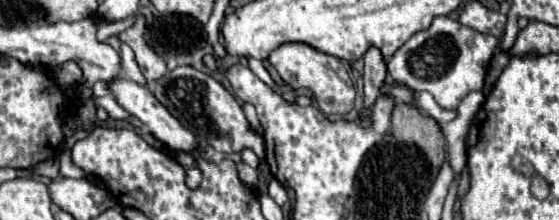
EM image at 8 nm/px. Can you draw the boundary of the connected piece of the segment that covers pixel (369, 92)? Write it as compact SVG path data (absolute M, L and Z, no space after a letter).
M370 48L364 56L364 104L358 116L364 128L370 128L372 124L372 106L382 92L384 78L386 78L386 64L380 52L376 52L376 48Z

